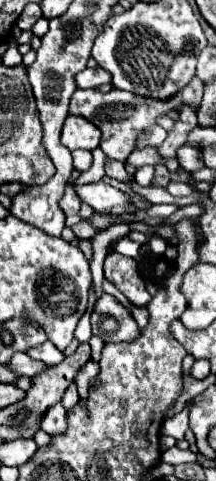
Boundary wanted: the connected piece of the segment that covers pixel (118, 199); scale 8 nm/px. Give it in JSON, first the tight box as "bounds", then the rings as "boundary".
{"bounds":[75,182,137,212],"boundary":[[[95,182],[95,184],[85,184],[75,188],[75,192],[79,194],[81,202],[89,204],[95,212],[107,212],[115,206],[125,206],[125,208],[133,208],[137,210],[137,206],[133,204],[131,196],[105,184],[105,182]]]}

